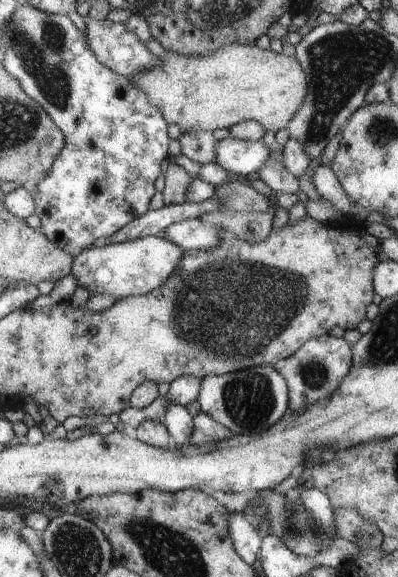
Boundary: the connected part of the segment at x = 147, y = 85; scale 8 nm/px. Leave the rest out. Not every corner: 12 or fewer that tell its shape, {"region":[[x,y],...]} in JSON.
{"region":[[236,42],[130,78],[188,131],[275,134],[306,100],[301,62]]}

